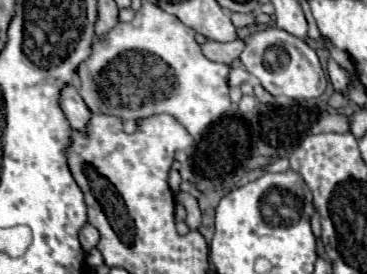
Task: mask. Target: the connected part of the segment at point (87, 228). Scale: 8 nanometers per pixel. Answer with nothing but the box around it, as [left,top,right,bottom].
[79,224,99,252]

